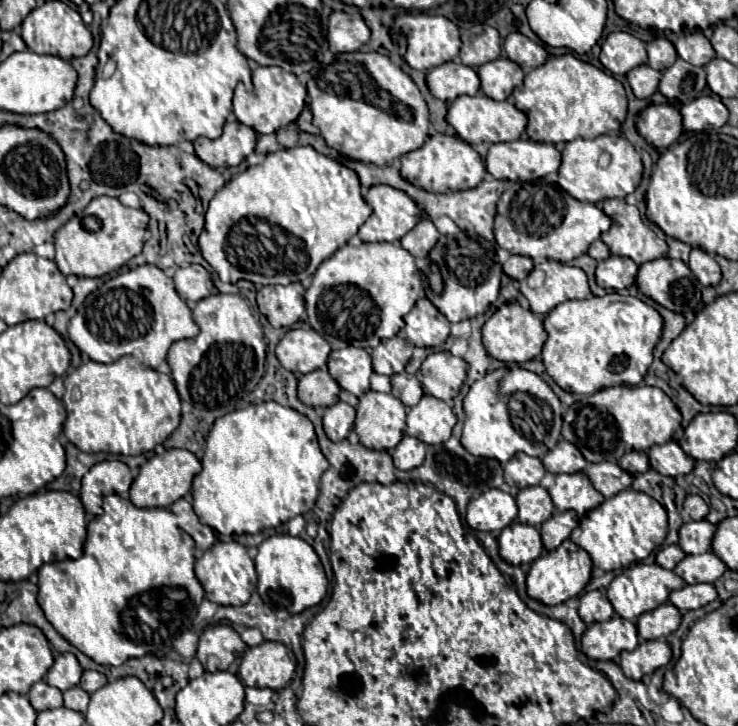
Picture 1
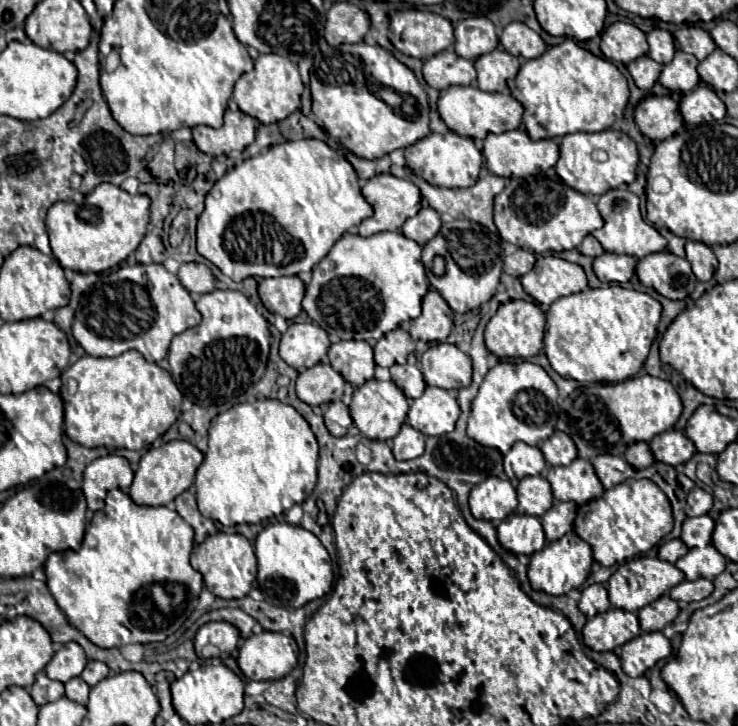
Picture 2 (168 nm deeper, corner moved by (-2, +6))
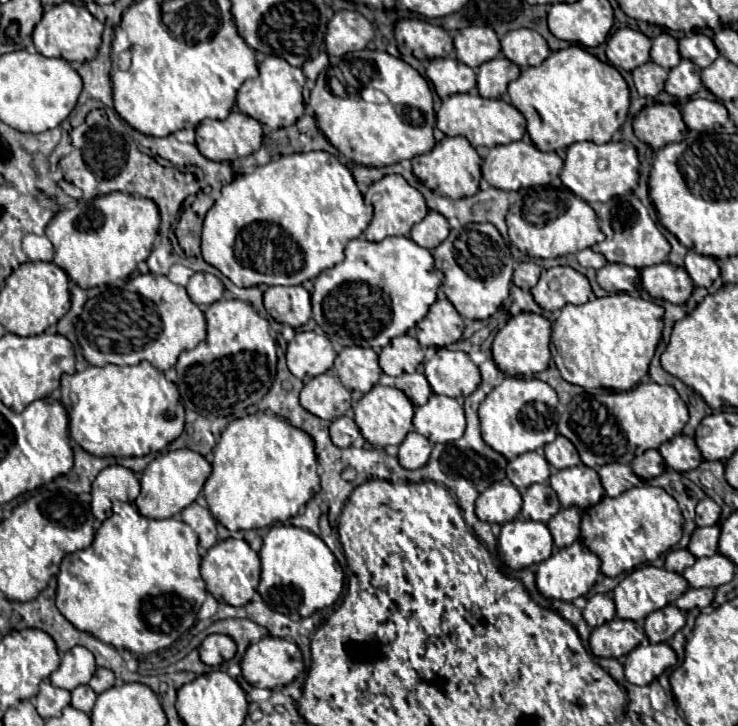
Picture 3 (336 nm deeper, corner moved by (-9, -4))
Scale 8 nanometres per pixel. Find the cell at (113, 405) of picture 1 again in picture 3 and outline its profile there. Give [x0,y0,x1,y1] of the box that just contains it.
[61,361,185,457]

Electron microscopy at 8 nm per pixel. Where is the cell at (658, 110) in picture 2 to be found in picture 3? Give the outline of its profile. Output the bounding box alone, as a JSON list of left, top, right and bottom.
[633,103,687,149]

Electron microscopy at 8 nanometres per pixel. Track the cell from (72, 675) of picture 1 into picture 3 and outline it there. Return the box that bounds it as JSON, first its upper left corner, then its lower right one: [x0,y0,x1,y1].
[49,645,97,691]

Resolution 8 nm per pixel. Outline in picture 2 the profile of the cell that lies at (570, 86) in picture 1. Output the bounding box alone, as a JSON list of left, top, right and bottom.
[508,39,628,139]

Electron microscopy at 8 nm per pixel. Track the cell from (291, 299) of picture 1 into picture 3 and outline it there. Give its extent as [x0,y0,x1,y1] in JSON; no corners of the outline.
[265,285,311,327]

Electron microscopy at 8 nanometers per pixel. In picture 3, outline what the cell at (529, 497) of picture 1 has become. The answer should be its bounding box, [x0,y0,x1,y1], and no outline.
[521,483,561,523]

